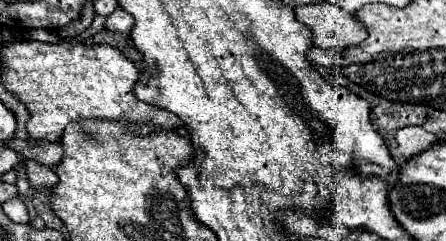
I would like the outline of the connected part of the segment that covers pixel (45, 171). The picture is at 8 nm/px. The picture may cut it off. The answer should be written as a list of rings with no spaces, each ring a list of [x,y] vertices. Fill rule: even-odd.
[[[24,159],[24,167],[26,167],[28,183],[32,189],[44,191],[44,189],[52,189],[54,185],[58,185],[58,175],[54,167],[40,165],[38,161],[32,161],[32,159]]]

